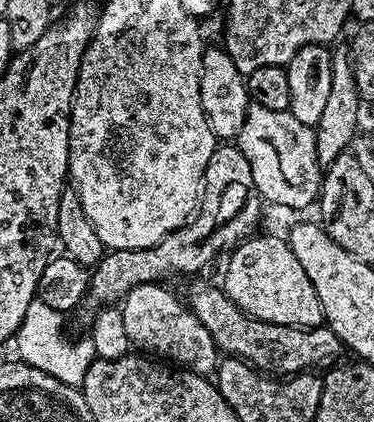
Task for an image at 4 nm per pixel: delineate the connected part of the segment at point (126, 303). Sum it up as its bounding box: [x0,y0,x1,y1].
[120,283,219,375]

